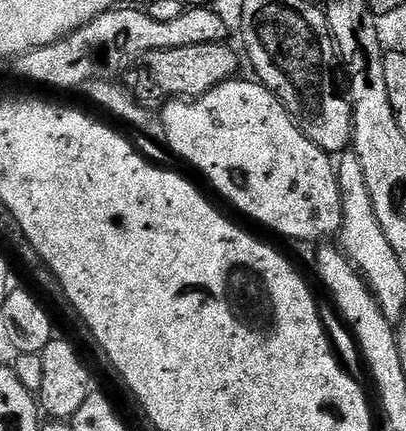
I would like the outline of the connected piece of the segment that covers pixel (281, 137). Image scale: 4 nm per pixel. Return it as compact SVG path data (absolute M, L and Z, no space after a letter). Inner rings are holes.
M233 79L218 83L206 95L195 99L169 99L163 102L160 113L160 121L164 124L164 137L168 140L168 145L184 161L189 161L198 172L204 173L204 177L237 209L240 213L245 213L248 217L253 217L260 225L265 225L268 229L273 229L276 233L281 233L284 237L293 237L296 241L320 241L323 237L335 238L342 227L342 195L338 187L336 178L336 166L333 158L326 151L322 151L310 139L306 139L304 132L296 126L296 120L288 114L286 107L277 97L270 92L265 85L261 85L255 79L240 81Z

